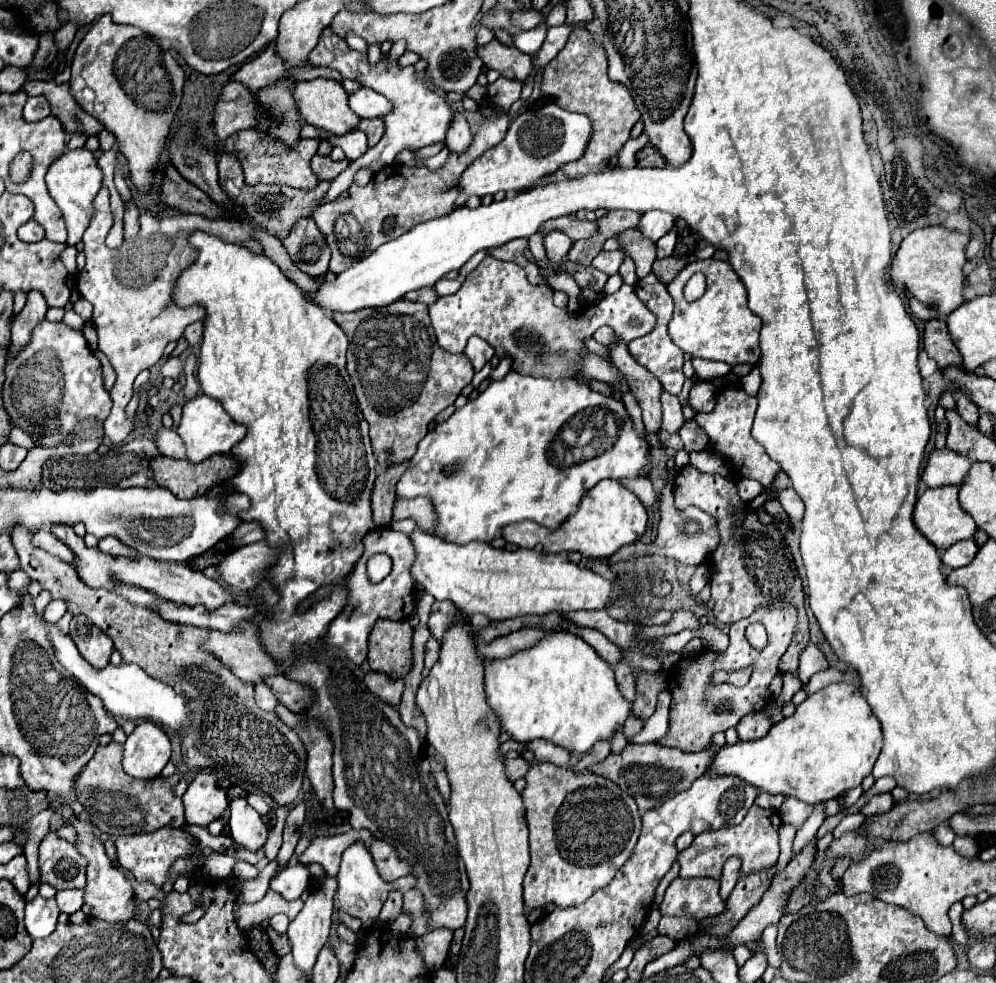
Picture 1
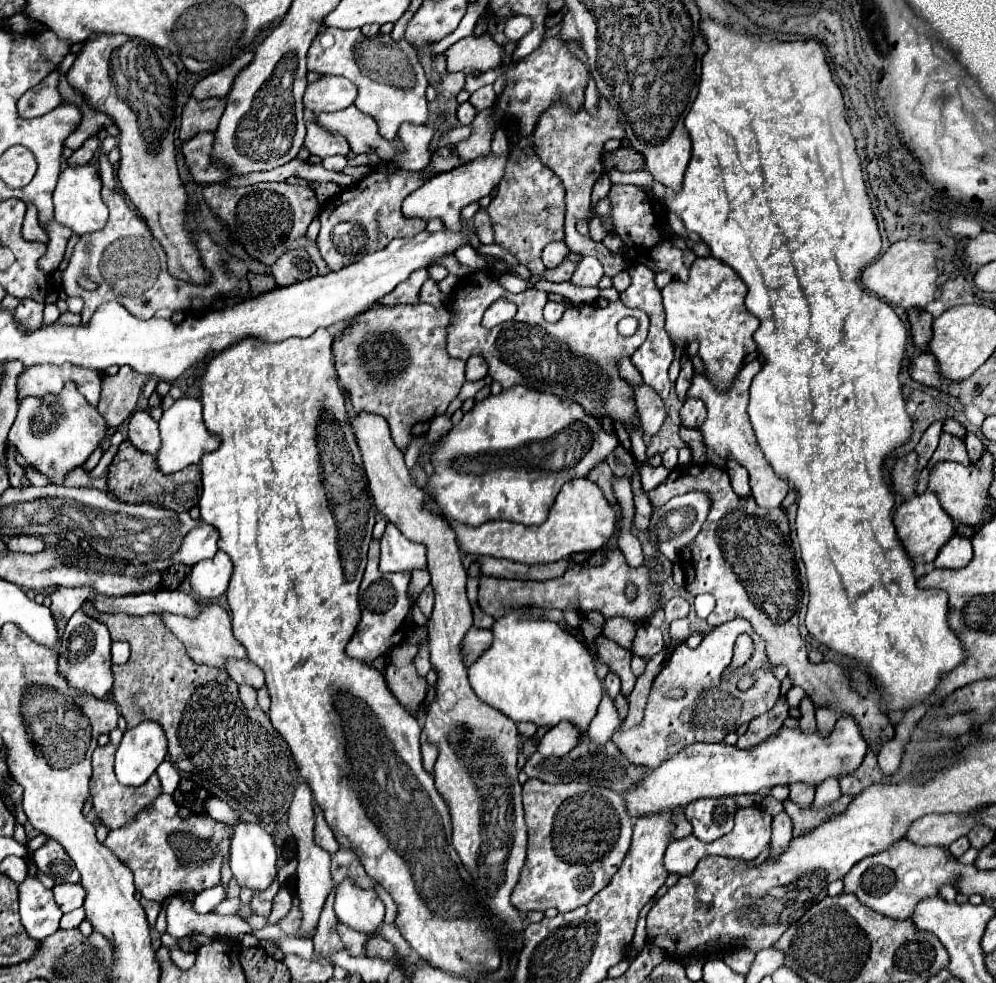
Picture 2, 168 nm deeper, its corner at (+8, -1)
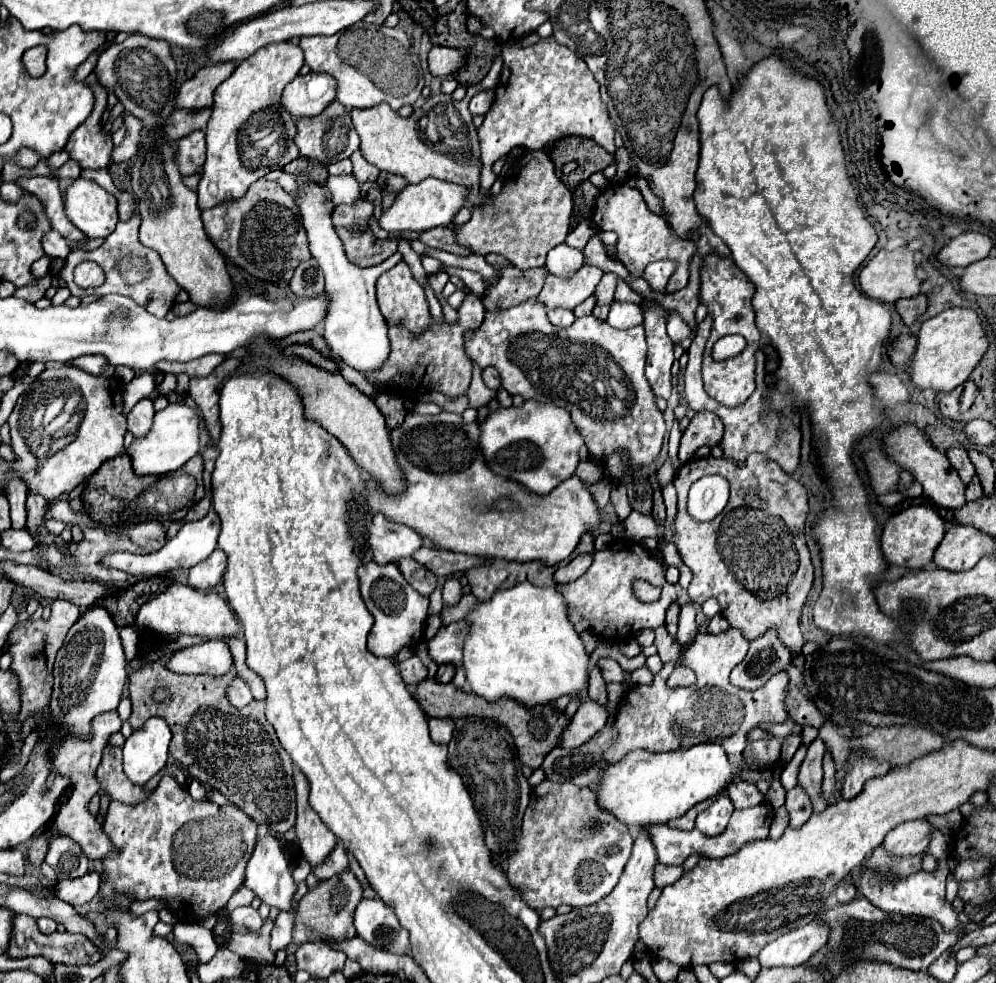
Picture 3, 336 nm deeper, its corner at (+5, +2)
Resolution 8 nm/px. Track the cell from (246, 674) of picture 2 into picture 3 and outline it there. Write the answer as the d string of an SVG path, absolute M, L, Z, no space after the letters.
M208 640L204 644L196 644L176 652L166 666L174 672L184 672L184 674L222 676L234 666L234 658L226 642Z

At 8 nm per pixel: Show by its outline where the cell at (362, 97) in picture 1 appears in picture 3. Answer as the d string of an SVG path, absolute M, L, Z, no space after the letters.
M330 74L296 76L282 94L284 108L296 116L318 116L330 102L336 100L336 80Z

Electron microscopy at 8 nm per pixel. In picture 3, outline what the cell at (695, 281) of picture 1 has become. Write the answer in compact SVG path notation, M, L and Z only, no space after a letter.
M622 184L622 186L608 186L600 192L594 210L592 210L592 222L598 230L614 230L618 234L618 260L630 270L632 276L642 276L646 264L656 260L674 260L678 266L674 270L674 276L670 278L666 292L678 292L688 284L688 262L690 256L696 252L696 246L692 240L678 238L670 232L670 226L666 220L650 212L650 208L644 202L644 196L638 188Z

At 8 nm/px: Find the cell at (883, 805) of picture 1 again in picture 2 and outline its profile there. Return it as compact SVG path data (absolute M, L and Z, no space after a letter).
M841 795L837 801L833 801L831 805L827 805L827 807L819 807L819 809L813 809L813 807L799 807L799 805L795 805L789 797L783 801L783 805L785 805L785 811L791 815L791 819L793 819L793 825L795 825L795 829L793 829L793 835L801 835L803 831L811 831L811 829L815 829L819 823L823 823L823 819L827 819L827 817L831 817L831 815L835 815L835 813L841 813L847 805L849 805L849 801L851 801L851 797L849 795Z

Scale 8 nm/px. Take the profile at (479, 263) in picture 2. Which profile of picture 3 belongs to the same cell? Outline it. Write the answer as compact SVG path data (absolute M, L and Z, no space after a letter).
M426 178L420 184L408 184L402 194L396 196L394 204L388 208L388 212L382 212L380 226L388 232L410 232L410 230L430 230L436 226L448 226L452 224L458 210L466 204L470 190L460 184L442 182L436 178Z

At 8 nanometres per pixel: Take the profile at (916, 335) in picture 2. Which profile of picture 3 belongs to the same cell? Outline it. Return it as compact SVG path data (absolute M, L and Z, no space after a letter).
M924 294L914 296L914 298L904 298L904 300L896 302L896 310L902 316L906 326L914 326L918 316L922 316L926 312L926 308L928 308L928 298Z

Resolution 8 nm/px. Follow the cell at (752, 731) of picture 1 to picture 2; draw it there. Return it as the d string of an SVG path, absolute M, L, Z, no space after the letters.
M781 697L777 701L777 705L767 715L759 715L749 723L749 729L747 729L745 735L739 737L737 747L739 749L749 749L749 747L761 745L763 741L773 737L783 727L783 721L787 717L789 717L789 707L787 707L787 701Z

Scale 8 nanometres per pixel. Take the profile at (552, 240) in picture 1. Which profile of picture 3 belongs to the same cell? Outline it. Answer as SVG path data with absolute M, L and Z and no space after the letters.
M558 244L548 252L546 258L546 268L554 276L572 276L580 266L584 264L584 256L580 250L568 246L568 244Z

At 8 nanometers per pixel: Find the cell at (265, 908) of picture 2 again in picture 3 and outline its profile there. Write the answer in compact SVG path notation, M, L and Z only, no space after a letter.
M266 918L264 924L262 924L262 930L260 930L260 936L233 933L228 942L224 944L224 948L232 950L240 958L256 960L258 964L272 964L274 962L274 956L264 956L264 954L270 954L268 940L270 940L272 926L274 926L274 922L270 918Z

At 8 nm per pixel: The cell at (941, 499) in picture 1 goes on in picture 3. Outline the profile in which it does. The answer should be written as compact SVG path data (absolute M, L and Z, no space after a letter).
M924 502L924 504L912 504L906 510L894 514L880 536L880 546L882 546L882 554L886 558L888 564L896 564L896 566L904 566L910 570L918 570L922 566L926 566L928 562L932 562L934 550L940 544L940 540L944 538L944 520L940 518L938 510Z

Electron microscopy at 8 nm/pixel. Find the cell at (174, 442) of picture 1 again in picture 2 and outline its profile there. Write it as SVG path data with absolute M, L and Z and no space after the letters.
M135 411L129 421L129 441L143 453L155 455L161 447L159 429L147 411Z

